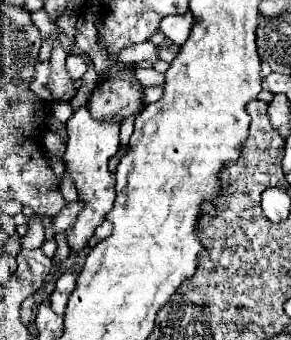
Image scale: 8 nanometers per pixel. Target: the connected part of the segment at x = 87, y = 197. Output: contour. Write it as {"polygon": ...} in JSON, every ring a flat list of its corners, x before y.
{"polygon":[[80,106,72,114,72,118,66,122,66,130,68,130,68,146,62,160,64,160,68,176,72,178,78,190,78,200,84,204,76,224,66,230,66,240,72,252,82,252,88,246,88,240,92,238,94,228,104,222,106,212,112,210,112,204,116,200,114,176,108,170,108,160,118,152,120,126,94,120,90,116,90,110,86,106]]}

